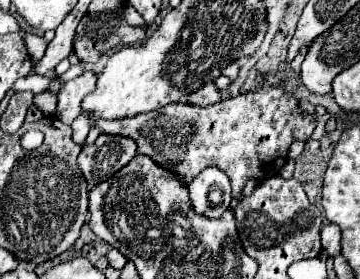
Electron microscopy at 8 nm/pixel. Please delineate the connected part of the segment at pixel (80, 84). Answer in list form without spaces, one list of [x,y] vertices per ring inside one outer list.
[[[85,69],[83,75],[71,79],[71,81],[61,81],[61,93],[59,93],[59,103],[57,103],[57,117],[71,125],[73,119],[81,113],[81,101],[95,91],[97,75],[89,69]]]

